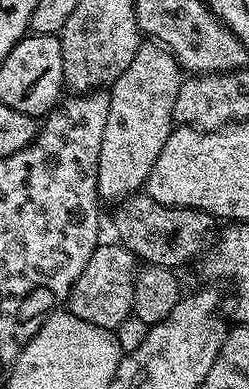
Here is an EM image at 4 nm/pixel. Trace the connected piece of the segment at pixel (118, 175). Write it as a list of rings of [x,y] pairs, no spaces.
[[[156,42],[142,43],[135,58],[108,89],[107,126],[103,126],[103,146],[99,146],[97,194],[102,201],[120,202],[140,193],[175,127],[175,98],[183,79],[177,59]]]

